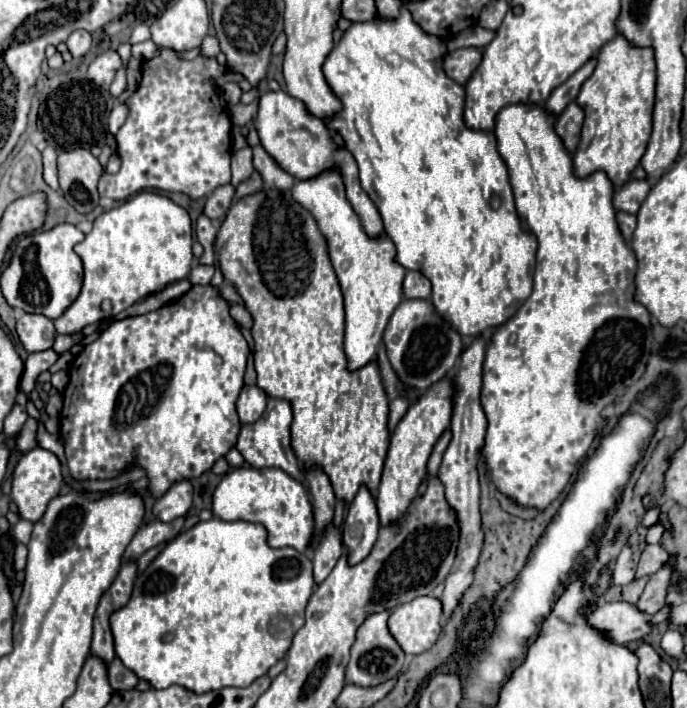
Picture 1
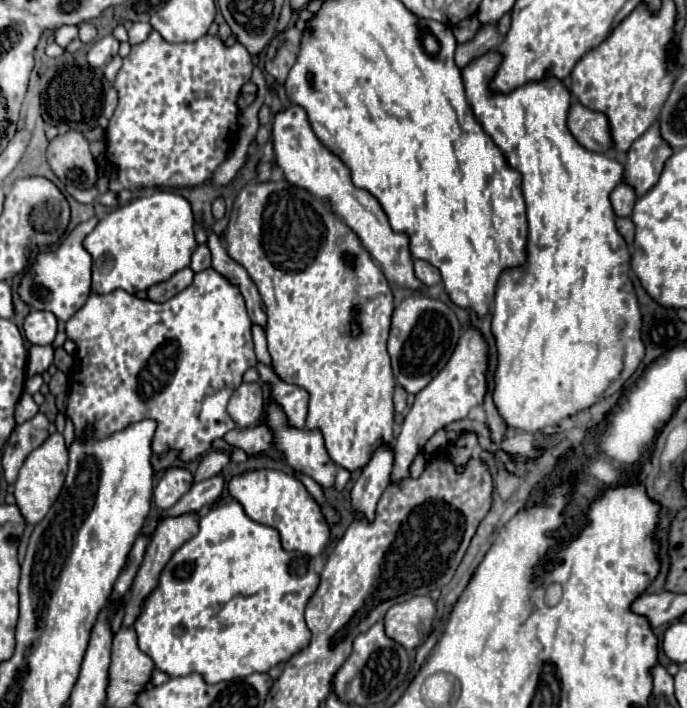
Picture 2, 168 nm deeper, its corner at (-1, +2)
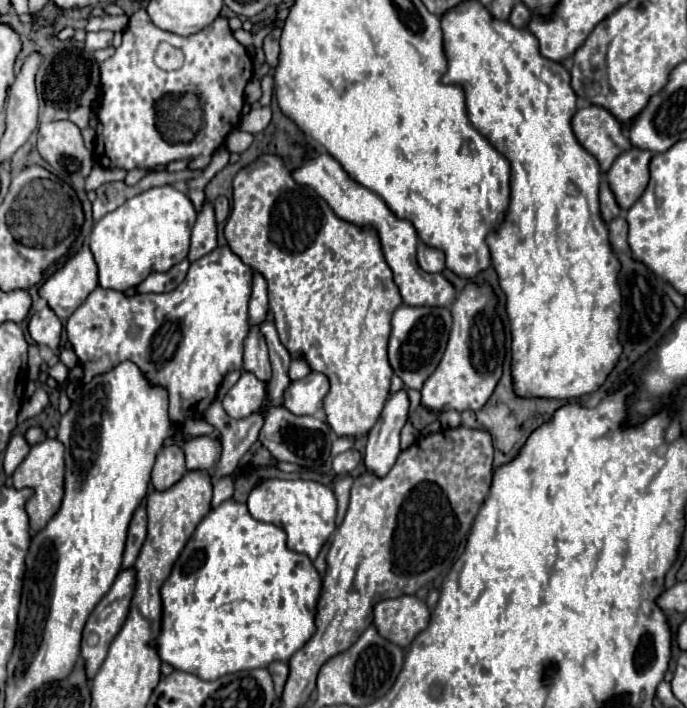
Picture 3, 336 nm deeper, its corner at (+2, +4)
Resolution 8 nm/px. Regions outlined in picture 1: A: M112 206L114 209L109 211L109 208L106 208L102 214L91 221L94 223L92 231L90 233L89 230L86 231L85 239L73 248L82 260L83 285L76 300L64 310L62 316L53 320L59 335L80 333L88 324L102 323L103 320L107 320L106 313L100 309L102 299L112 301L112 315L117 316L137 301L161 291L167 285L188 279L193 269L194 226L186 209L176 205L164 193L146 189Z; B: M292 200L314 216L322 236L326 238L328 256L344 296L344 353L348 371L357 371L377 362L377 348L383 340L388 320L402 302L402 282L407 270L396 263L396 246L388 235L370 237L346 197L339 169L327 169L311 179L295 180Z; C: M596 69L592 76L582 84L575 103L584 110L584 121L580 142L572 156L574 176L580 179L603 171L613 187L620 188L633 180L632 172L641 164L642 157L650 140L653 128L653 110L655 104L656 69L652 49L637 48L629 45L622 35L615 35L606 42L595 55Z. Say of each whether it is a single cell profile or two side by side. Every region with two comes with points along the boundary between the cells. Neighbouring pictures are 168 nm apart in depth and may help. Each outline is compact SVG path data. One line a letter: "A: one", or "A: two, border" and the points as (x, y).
A: one
B: one
C: one

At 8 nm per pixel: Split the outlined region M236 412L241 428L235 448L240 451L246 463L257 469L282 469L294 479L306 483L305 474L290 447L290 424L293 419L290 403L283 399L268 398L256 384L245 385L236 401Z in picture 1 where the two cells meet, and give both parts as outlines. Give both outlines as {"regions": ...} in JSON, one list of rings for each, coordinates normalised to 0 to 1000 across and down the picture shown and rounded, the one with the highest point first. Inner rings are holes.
{"regions":[[[[373,542],[357,544],[344,566],[344,582],[351,599],[367,599],[384,583],[390,561]]],[[[392,562],[378,592],[367,599],[351,599],[342,633],[349,637],[362,658],[374,662],[402,660],[416,665],[428,677],[445,682],[444,669],[441,669],[440,661],[422,631],[422,599],[425,592],[425,576],[419,566]]]]}

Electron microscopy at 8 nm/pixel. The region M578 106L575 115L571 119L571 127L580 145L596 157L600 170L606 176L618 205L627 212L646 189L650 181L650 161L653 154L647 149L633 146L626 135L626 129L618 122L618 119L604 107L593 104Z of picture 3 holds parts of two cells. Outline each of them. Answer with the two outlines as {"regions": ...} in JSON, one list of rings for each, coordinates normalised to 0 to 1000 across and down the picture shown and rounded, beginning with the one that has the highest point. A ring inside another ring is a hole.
{"regions":[[[[863,147],[841,150],[831,168],[831,179],[844,205],[868,222],[879,247],[900,220],[921,208],[911,182],[879,151]]],[[[921,206],[904,216],[882,249],[900,290],[913,299],[940,267],[946,256],[946,227],[951,218]]]]}

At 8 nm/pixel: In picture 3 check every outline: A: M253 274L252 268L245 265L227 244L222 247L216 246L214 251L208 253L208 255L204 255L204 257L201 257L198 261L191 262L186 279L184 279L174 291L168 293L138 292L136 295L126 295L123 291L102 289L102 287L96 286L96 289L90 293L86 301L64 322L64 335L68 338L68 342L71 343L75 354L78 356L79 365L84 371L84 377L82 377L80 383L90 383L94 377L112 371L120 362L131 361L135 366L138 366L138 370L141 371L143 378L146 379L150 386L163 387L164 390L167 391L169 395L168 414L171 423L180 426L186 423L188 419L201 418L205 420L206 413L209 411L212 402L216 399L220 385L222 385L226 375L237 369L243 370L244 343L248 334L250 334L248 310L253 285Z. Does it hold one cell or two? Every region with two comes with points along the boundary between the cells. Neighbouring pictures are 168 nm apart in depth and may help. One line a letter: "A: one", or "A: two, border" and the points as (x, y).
A: one

